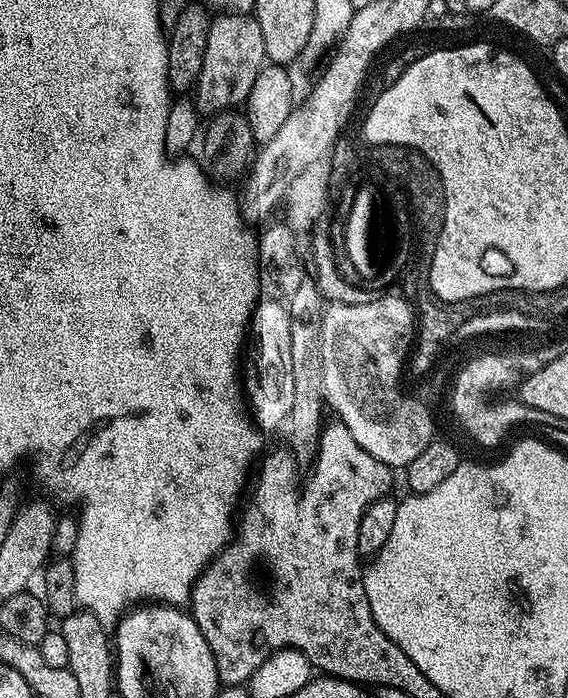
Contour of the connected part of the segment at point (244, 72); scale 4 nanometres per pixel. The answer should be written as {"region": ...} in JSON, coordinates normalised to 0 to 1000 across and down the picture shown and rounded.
{"region":[[[387,20],[382,23],[387,24],[379,24],[373,29],[370,49],[363,54],[363,83],[356,83],[352,113],[345,116],[342,128],[345,153],[359,163],[421,156],[435,145],[440,123],[447,123],[447,112],[454,112],[454,106],[468,90],[465,62],[461,60],[461,37],[454,37],[449,26],[437,20]]]}

